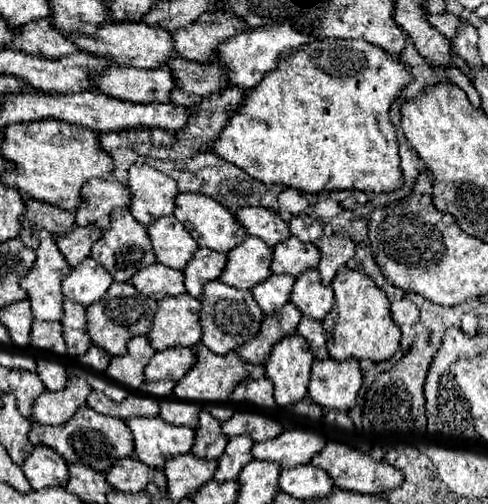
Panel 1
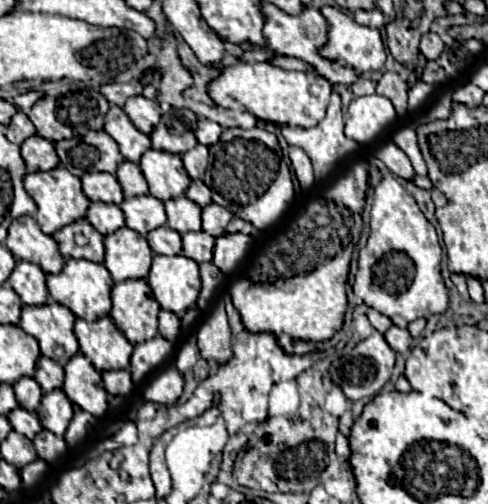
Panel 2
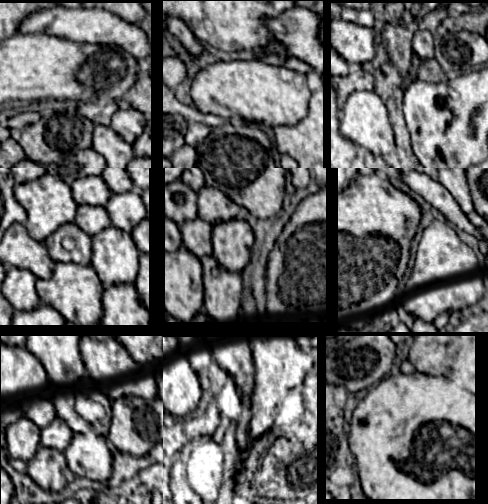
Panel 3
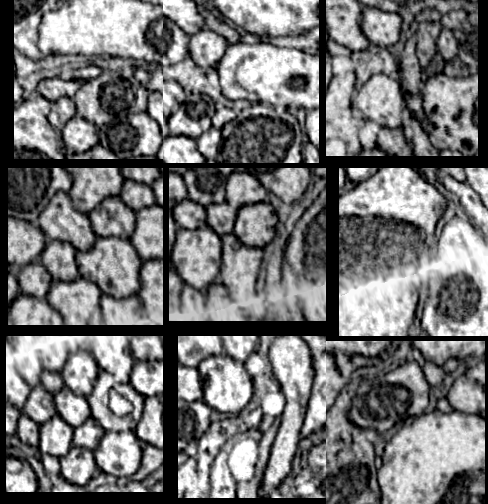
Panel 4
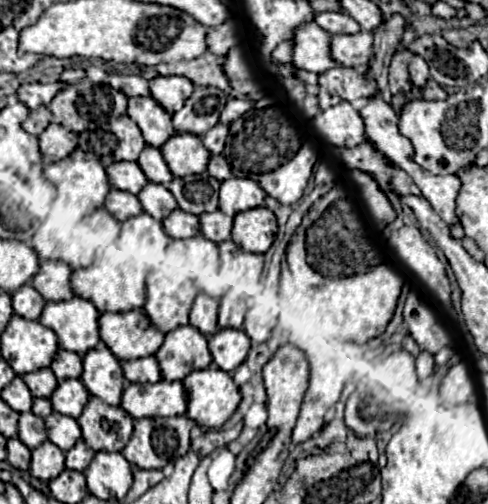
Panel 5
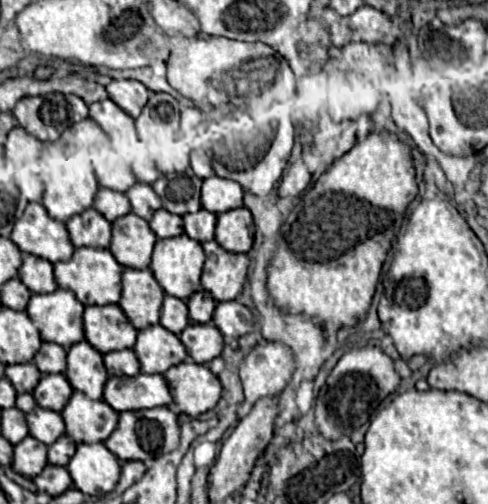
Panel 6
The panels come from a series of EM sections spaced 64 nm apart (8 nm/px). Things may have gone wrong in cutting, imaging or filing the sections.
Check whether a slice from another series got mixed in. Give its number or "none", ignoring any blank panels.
1

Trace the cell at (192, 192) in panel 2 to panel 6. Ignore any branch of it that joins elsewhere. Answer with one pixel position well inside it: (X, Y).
(201, 164)

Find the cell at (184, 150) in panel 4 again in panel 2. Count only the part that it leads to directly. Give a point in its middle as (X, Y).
(167, 178)

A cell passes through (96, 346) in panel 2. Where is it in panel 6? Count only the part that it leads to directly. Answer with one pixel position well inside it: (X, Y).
(107, 328)

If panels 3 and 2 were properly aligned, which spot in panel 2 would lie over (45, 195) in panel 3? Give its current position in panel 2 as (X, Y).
(57, 186)

